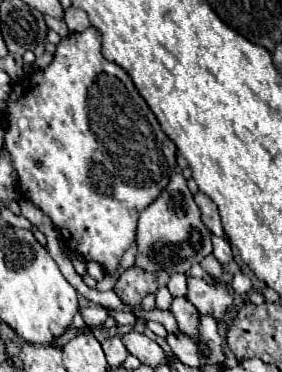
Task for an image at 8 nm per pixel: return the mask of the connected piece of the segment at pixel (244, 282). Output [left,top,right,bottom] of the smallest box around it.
[231,272,253,295]

